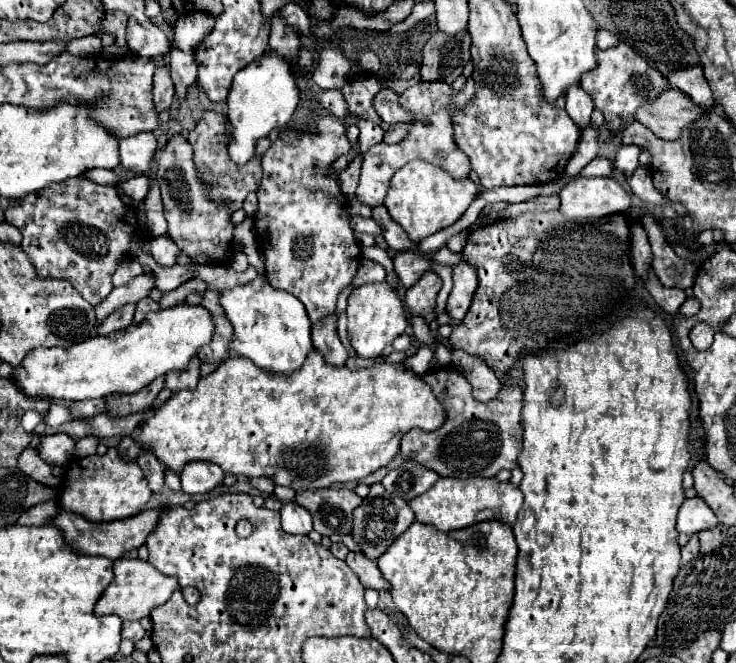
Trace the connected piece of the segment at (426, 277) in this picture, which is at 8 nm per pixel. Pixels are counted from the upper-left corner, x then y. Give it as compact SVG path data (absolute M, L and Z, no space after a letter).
M430 269L426 271L420 281L406 291L406 307L410 315L418 317L428 317L434 311L436 305L436 295L442 287L442 279Z

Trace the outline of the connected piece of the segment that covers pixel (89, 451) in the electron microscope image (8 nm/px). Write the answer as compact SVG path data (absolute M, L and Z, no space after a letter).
M87 436L78 440L75 444L75 453L77 457L86 457L96 454L96 450L99 444L99 439L94 436Z

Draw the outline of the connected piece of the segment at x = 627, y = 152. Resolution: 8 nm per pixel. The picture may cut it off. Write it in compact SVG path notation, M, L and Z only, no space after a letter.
M622 145L614 159L614 171L618 171L624 177L630 177L638 167L638 153L640 149L636 145Z

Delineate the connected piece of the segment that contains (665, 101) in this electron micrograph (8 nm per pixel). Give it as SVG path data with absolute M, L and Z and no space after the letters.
M670 87L652 105L644 105L636 111L636 121L646 125L656 137L666 141L676 141L684 127L692 125L696 119L704 117L706 111L696 107L688 95Z

